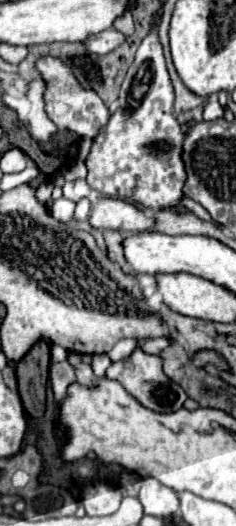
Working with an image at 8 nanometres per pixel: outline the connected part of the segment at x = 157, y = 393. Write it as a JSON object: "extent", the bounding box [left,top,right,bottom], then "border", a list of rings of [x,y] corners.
{"extent":[106,348,186,412],"border":[[[136,348],[136,352],[124,360],[124,362],[114,362],[106,376],[110,380],[116,380],[120,382],[126,392],[130,392],[142,406],[154,410],[154,412],[174,412],[174,410],[180,410],[182,404],[186,402],[186,392],[172,382],[172,390],[170,390],[170,378],[162,372],[162,358],[160,356],[150,356],[150,354],[144,354],[140,348]]]}

